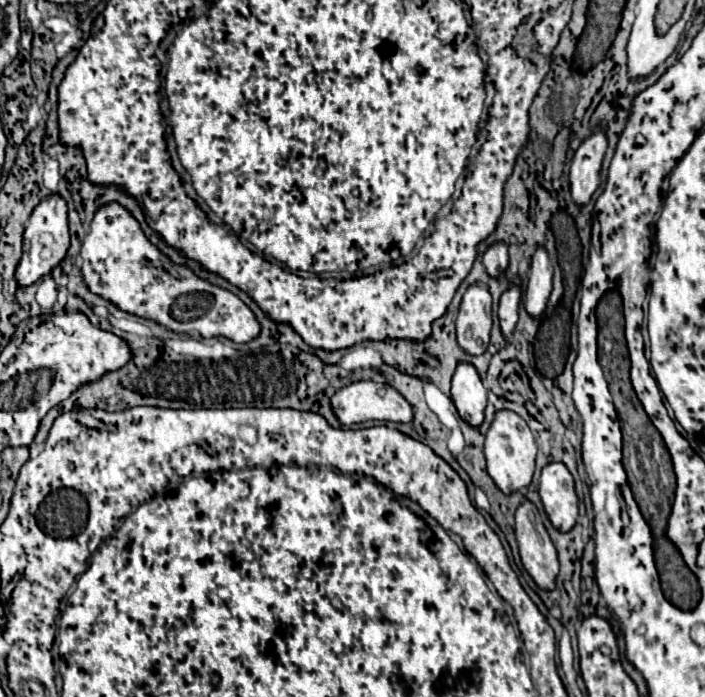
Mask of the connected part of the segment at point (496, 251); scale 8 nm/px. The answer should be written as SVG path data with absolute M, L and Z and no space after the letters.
M494 243L484 253L482 263L484 263L484 267L486 267L490 277L494 277L494 279L504 277L504 271L508 269L508 251L506 251L506 245L504 243Z

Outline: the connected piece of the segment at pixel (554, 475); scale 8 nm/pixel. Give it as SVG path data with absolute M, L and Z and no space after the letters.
M550 463L542 469L538 493L552 525L560 533L570 531L578 519L578 497L574 479L564 463Z

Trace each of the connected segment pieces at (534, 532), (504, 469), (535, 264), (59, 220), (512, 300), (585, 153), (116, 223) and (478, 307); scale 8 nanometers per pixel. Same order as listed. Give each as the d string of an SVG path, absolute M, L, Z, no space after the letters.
M522 503L516 511L516 539L520 549L520 559L524 569L536 581L542 591L556 589L556 577L560 571L556 547L550 541L538 509L532 503Z
M498 411L486 435L484 455L488 463L488 475L492 477L492 481L502 493L512 495L532 483L532 475L536 469L536 453L538 453L538 447L526 421L512 411Z
M536 249L532 255L528 287L524 297L524 307L532 319L540 319L548 307L552 293L552 265L544 249Z
M52 195L50 199L42 201L24 231L24 253L16 267L16 281L20 287L28 287L38 283L42 277L52 273L54 267L60 265L60 261L66 257L66 251L70 247L70 235L68 235L68 215L66 215L66 201L60 195Z
M514 279L514 287L508 289L502 297L500 297L500 309L498 309L498 317L500 317L500 329L504 339L512 337L514 327L518 323L518 307L520 307L520 281Z
M604 127L588 137L574 153L570 165L570 187L572 199L578 207L590 203L594 191L600 187L600 167L606 151Z
M118 203L104 205L96 211L80 257L86 287L120 311L150 319L174 333L198 333L204 339L226 337L234 343L248 343L260 333L254 313L240 297L204 283L186 267L174 265L144 237L138 221Z
M470 285L462 297L456 317L458 345L472 355L482 355L490 343L492 297L486 287Z

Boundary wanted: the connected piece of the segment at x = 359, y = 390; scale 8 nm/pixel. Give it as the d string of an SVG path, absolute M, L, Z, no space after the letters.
M358 381L350 383L336 397L332 397L332 411L336 413L338 421L342 425L354 425L364 421L394 421L394 423L408 423L412 421L412 407L410 403L392 387L386 383L374 383L374 381Z

